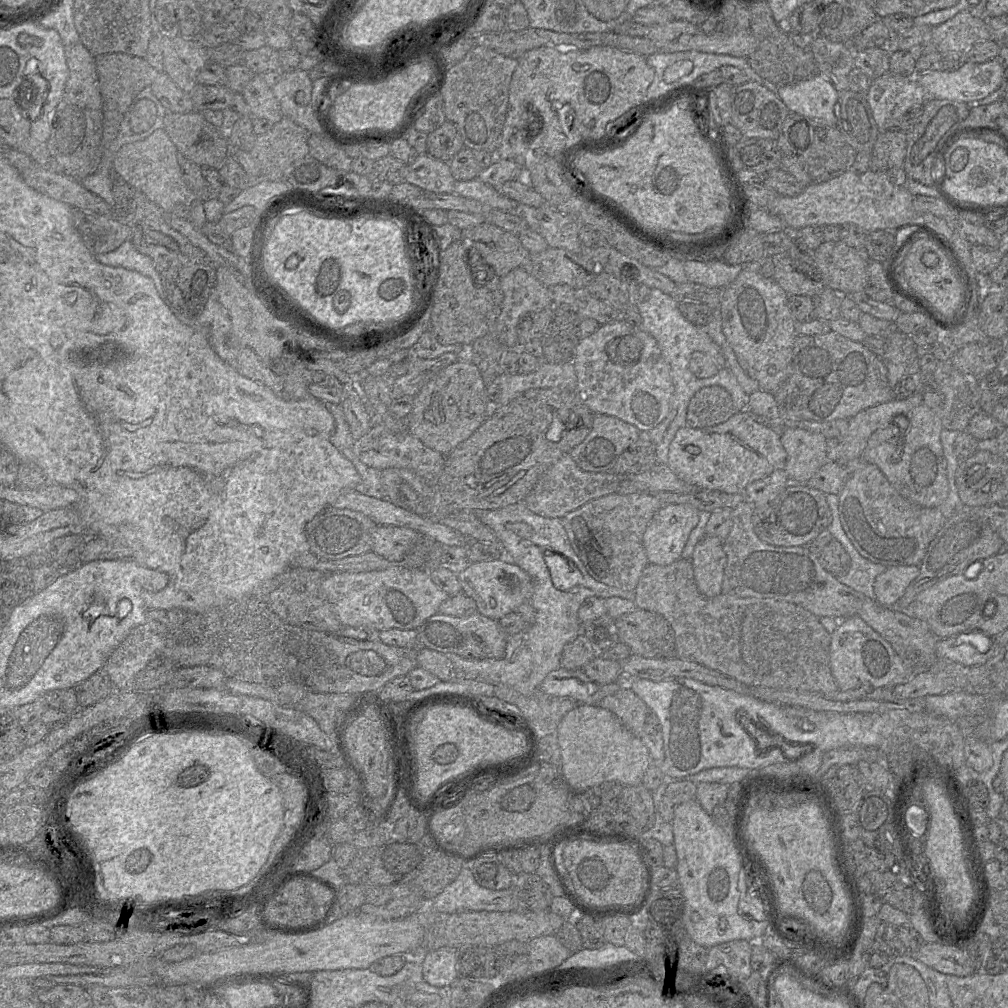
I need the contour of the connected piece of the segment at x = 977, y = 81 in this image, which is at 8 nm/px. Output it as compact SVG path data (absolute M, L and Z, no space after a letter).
M996 60L965 62L953 71L915 73L914 81L926 91L928 99L947 99L971 105L999 88L1004 70Z

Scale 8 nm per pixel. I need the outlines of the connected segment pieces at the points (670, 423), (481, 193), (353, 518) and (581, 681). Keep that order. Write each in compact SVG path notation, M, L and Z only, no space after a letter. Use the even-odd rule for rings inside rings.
M629 285L629 292L630 292L630 295L631 295L631 304L635 304L636 305L636 307L637 307L640 315L641 315L640 329L642 331L650 334L656 340L656 342L657 342L659 348L660 348L660 351L661 351L661 353L662 353L665 361L667 362L667 364L670 367L671 378L672 378L672 382L673 382L673 386L674 386L674 392L673 392L672 399L671 399L671 406L670 406L669 412L668 412L666 418L661 423L659 423L657 426L655 426L653 429L648 430L647 432L642 432L642 433L647 433L647 437L651 440L651 442L656 447L657 463L658 464L666 464L667 463L667 459L668 459L668 454L669 454L669 446L670 446L672 440L674 439L675 434L677 433L677 431L680 428L682 428L682 427L687 427L686 426L686 415L687 415L687 410L688 410L689 402L690 402L691 398L700 389L702 389L704 387L707 387L707 386L713 386L713 385L723 387L729 393L729 395L730 395L730 397L732 399L733 405L736 408L736 411L742 411L742 410L748 409L749 395L752 394L753 392L755 392L756 390L758 390L759 389L759 385L758 385L757 381L755 381L754 379L752 379L751 377L749 377L746 374L746 372L742 369L742 367L738 363L738 360L737 360L737 358L735 356L735 353L734 353L733 349L728 344L728 342L727 342L727 340L726 340L726 338L725 338L725 336L723 334L723 331L722 331L722 320L721 320L721 314L720 314L720 311L719 311L719 308L712 310L711 320L708 322L708 324L705 327L698 327L698 326L695 326L692 323L688 322L684 318L683 314L681 313L681 311L679 309L679 302L678 302L678 300L676 298L673 298L672 296L670 296L670 295L662 292L659 289L651 288L650 294L649 294L648 298L644 302L640 303L640 304L636 304L636 302L637 302L637 289L638 289L638 287L639 287L639 285ZM693 352L702 352L702 353L705 353L705 354L709 355L715 361L715 364L718 365L718 372L714 376L706 378L706 379L705 378L698 378L698 377L696 377L690 371L690 369L689 369L689 360L690 360L690 357L691 357L691 355L692 355Z
M478 178L455 181L453 193L475 199L487 208L495 208L503 211L515 211L517 204L523 204L515 203L507 196L501 194L496 188L482 182Z
M327 506L305 526L310 546L309 552L326 560L343 559L367 553L372 550L371 533L377 526L374 521L361 512Z
M559 668L551 671L539 686L548 695L570 697L579 704L598 705L604 697L617 692L620 684L599 684L591 680L581 669Z

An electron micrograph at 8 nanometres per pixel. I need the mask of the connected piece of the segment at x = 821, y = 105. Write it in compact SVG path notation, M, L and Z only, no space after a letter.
M823 75L785 86L778 86L776 94L789 112L806 116L829 126L836 126L834 105L839 91Z

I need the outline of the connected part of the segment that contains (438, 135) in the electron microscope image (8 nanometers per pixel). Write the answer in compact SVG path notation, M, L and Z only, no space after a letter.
M450 121L427 134L427 153L444 162L449 162L463 147L460 132Z

